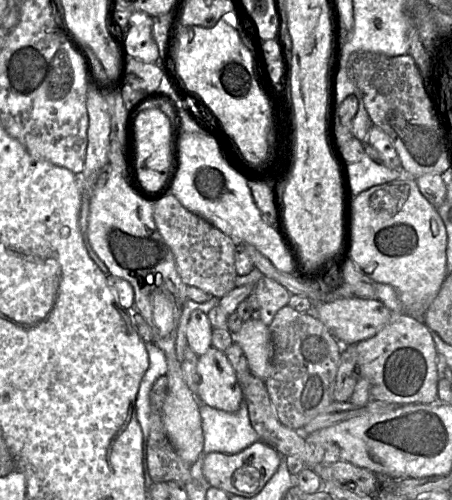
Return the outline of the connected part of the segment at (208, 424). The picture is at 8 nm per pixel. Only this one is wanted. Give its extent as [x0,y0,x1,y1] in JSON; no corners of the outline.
[200,399,260,454]

